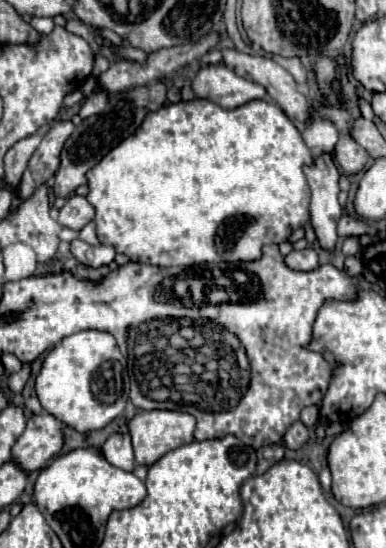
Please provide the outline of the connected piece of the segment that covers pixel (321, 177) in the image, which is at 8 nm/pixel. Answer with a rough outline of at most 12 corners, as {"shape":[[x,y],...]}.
{"shape":[[320,156],[304,174],[312,192],[312,228],[324,250],[338,242],[340,172]]}

